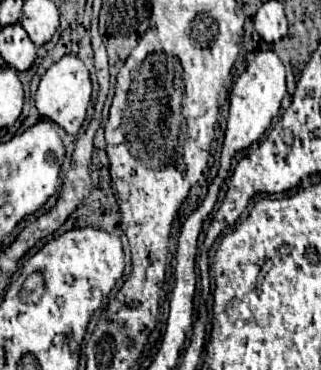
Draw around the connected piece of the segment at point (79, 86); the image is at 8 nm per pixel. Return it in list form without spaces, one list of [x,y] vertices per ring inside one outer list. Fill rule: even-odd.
[[[67,55],[46,70],[38,84],[34,102],[42,116],[56,122],[68,134],[76,134],[86,118],[86,108],[91,103],[91,95],[92,82],[89,71],[78,57]]]

